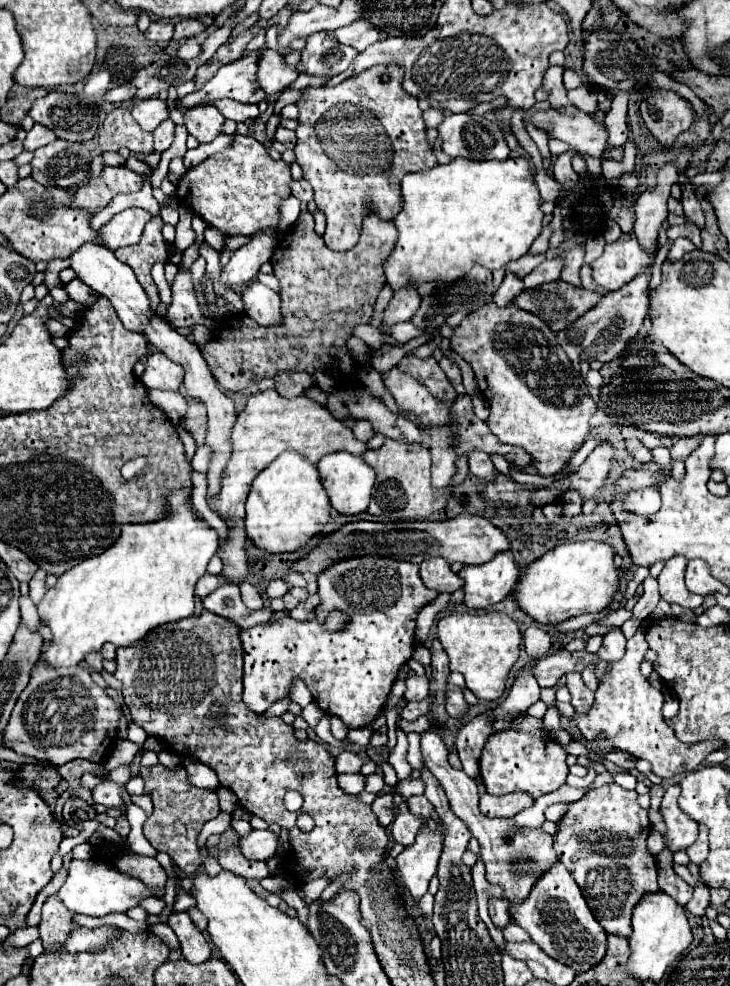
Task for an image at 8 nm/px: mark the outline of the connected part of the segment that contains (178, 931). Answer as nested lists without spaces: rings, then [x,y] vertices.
[[[171,913],[169,917],[169,927],[173,929],[173,933],[177,935],[179,943],[181,943],[181,951],[183,957],[189,963],[203,963],[211,957],[211,949],[203,937],[203,933],[195,927],[195,923],[191,921],[191,917],[187,913]]]

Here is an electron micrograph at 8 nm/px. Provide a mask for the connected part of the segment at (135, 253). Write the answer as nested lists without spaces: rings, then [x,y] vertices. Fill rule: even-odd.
[[[153,219],[151,223],[147,223],[141,241],[137,245],[131,245],[119,248],[114,251],[119,261],[129,265],[135,273],[135,277],[139,279],[139,283],[143,285],[143,289],[147,291],[149,299],[151,299],[151,309],[155,311],[159,305],[159,293],[157,287],[151,279],[151,267],[155,265],[155,261],[159,259],[169,259],[169,249],[167,243],[161,235],[161,219]]]

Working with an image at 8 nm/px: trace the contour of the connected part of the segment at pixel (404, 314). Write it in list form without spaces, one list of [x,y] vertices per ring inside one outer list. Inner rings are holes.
[[[405,285],[403,289],[399,289],[395,293],[395,297],[391,299],[391,305],[385,311],[385,319],[383,319],[381,331],[385,335],[389,335],[385,331],[387,327],[391,327],[393,323],[399,323],[399,321],[409,321],[415,315],[415,311],[419,309],[419,303],[421,303],[421,297],[411,285]]]

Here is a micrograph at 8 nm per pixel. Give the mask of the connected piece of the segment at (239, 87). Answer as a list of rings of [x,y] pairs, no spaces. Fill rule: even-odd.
[[[253,51],[239,61],[233,61],[231,65],[223,65],[223,69],[219,69],[219,73],[211,81],[207,81],[201,91],[187,95],[179,103],[185,107],[195,107],[199,103],[217,101],[223,97],[241,103],[259,103],[267,97],[257,83],[257,61],[261,57],[259,53],[261,51]]]

